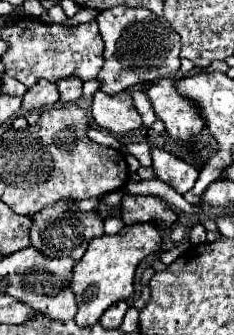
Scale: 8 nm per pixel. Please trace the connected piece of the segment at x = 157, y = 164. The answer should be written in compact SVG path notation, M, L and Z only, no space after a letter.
M152 148L150 156L152 156L152 170L154 170L156 178L164 180L180 194L186 194L194 186L194 182L198 178L196 166L192 166L160 148Z

